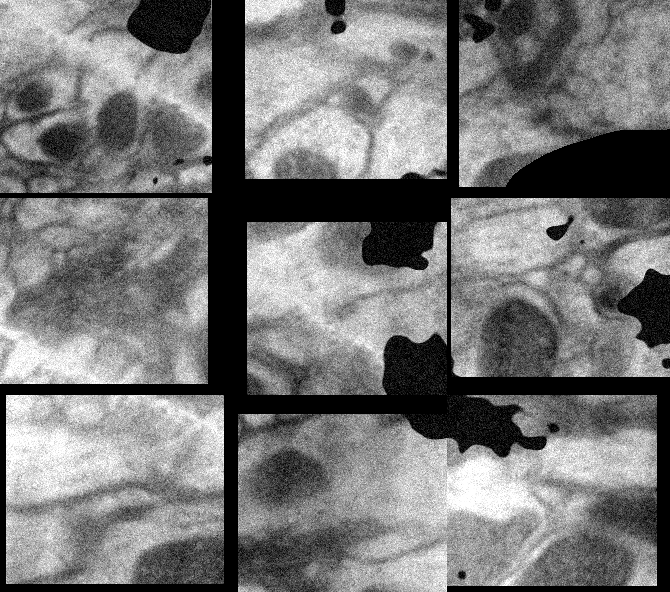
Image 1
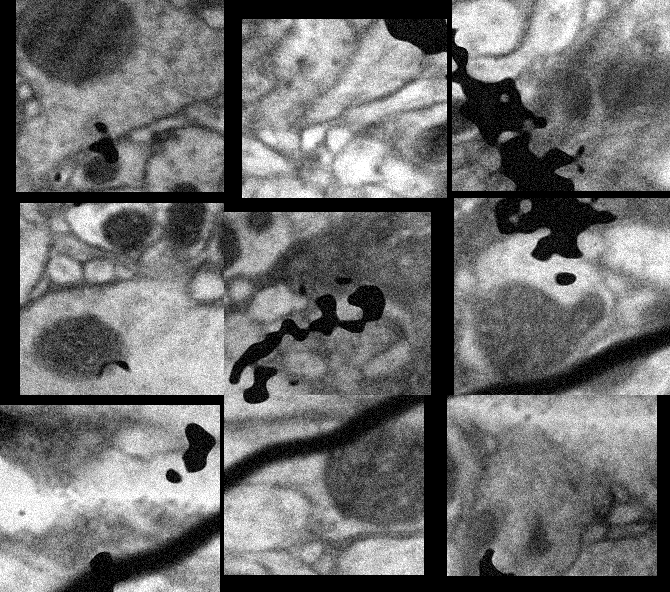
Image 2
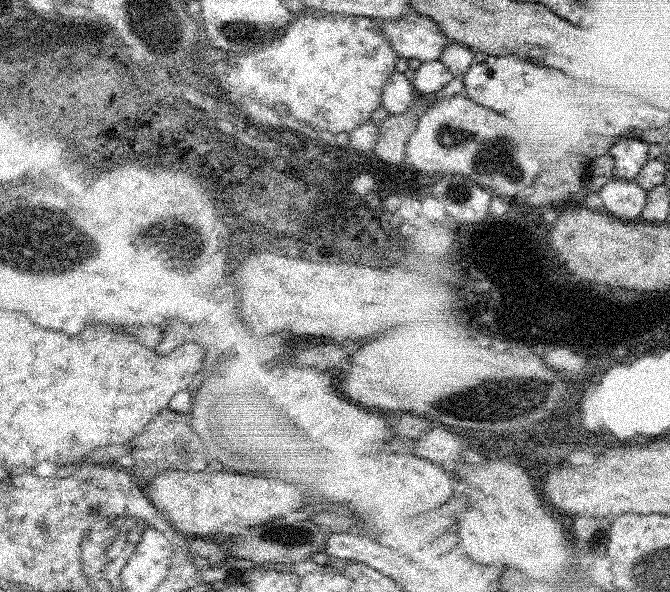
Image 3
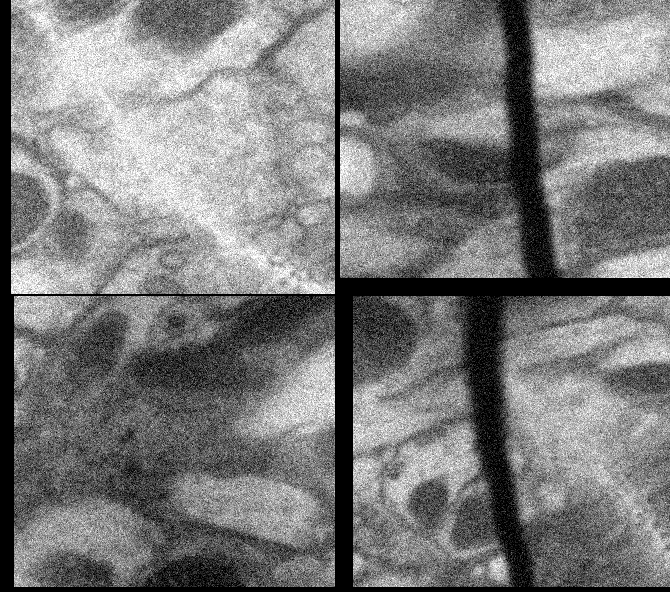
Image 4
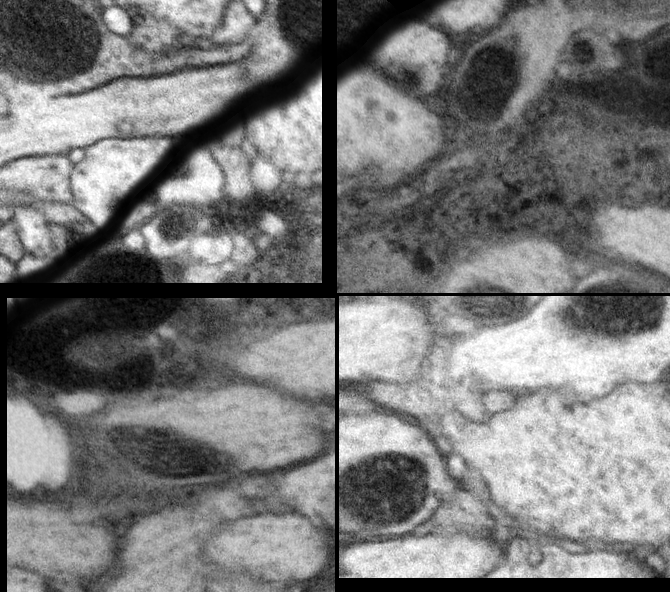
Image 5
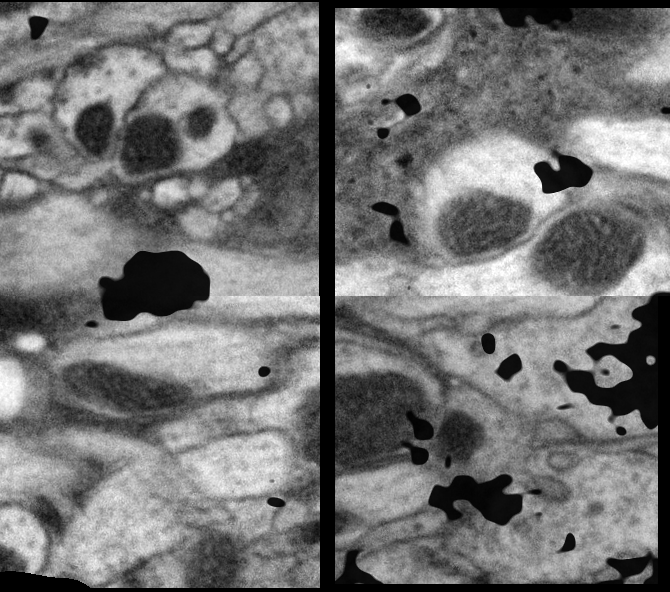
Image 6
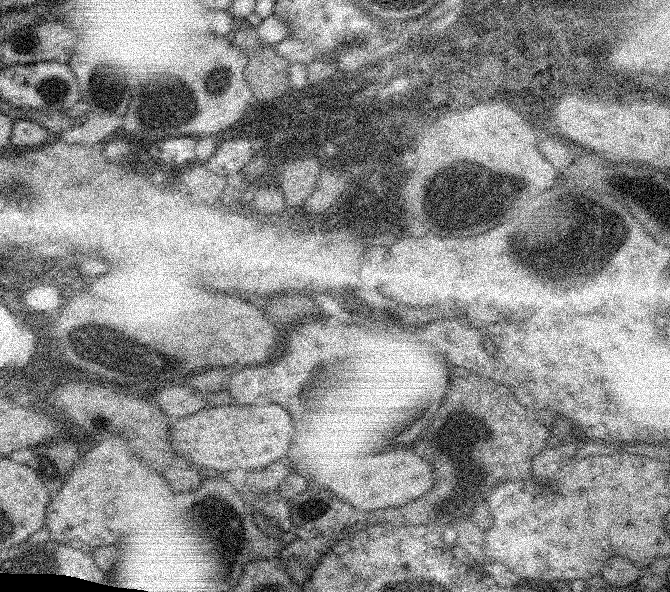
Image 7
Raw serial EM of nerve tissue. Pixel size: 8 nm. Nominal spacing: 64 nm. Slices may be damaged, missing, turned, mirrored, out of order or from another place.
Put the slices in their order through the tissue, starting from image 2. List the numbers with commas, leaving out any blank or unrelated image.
2, 1, 7, 6, 4, 3, 5

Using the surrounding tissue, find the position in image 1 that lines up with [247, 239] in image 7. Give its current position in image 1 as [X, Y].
[74, 442]

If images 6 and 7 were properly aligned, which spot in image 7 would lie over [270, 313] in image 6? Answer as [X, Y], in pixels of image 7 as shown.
[287, 285]

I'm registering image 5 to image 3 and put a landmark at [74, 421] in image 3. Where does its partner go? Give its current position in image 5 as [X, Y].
[566, 495]

